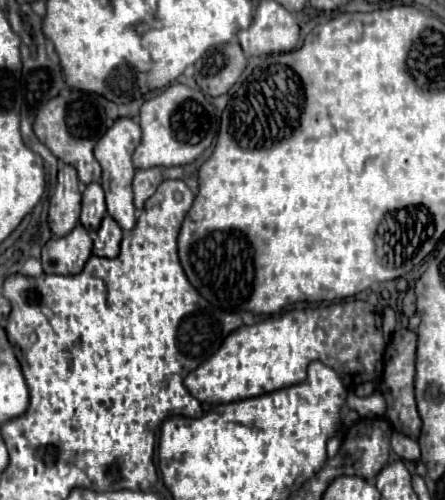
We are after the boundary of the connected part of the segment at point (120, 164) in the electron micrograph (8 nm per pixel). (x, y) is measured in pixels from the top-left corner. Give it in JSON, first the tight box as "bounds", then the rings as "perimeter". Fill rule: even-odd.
{"bounds":[94,118,142,232],"perimeter":[[[118,118],[114,126],[98,140],[94,148],[94,156],[102,166],[102,188],[106,194],[106,206],[108,214],[122,226],[124,232],[132,230],[136,224],[136,210],[132,204],[132,178],[134,178],[134,166],[132,166],[132,154],[142,138],[140,126],[132,118]]]}

